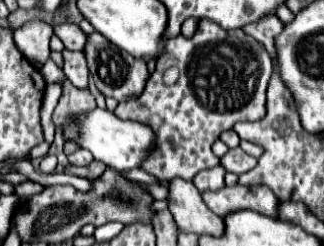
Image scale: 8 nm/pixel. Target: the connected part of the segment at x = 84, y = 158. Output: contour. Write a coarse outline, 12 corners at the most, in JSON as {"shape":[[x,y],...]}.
{"shape":[[78,149],[68,157],[72,165],[90,165],[94,161],[88,149]]}

